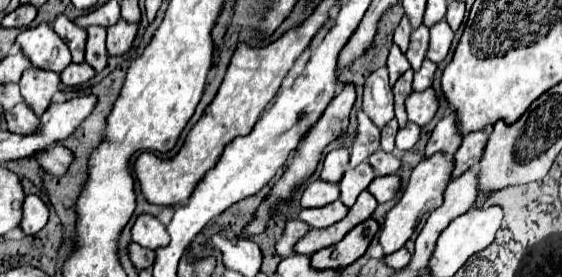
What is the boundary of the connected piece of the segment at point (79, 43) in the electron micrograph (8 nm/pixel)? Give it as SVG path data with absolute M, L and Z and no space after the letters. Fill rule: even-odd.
M58 16L52 24L54 32L68 44L72 52L72 62L84 62L84 48L86 48L86 32L66 16Z

